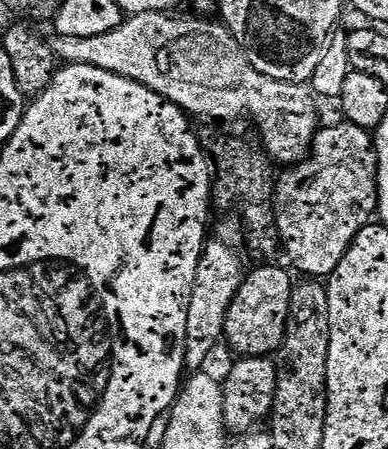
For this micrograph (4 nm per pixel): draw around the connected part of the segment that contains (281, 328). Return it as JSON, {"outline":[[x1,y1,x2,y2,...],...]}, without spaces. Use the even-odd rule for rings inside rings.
{"outline":[[271,261,264,267,255,267,243,276,239,295,233,297,225,317,223,339,240,356,274,356,275,350,287,342,287,324,291,322,291,292,293,278,283,267,274,267]]}

